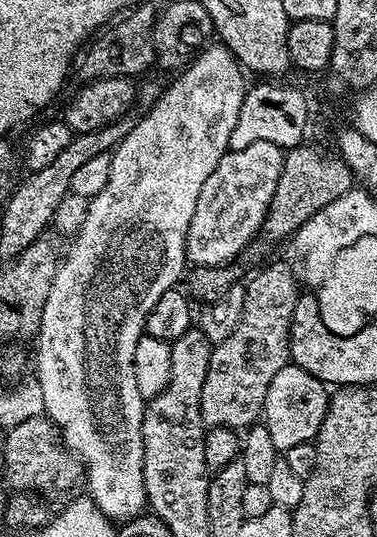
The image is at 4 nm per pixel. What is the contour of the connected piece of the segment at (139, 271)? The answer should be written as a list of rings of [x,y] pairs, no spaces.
[[[214,44],[206,45],[204,49],[202,49],[200,53],[194,57],[193,61],[190,62],[184,70],[180,71],[176,77],[174,77],[177,79],[175,79],[169,87],[166,85],[164,89],[162,89],[160,98],[158,98],[152,106],[148,107],[148,109],[144,111],[145,115],[143,115],[141,119],[138,117],[136,121],[134,121],[129,135],[127,135],[126,138],[124,138],[123,141],[120,142],[120,144],[112,151],[111,176],[107,176],[107,184],[103,184],[103,192],[99,192],[95,197],[88,199],[86,206],[89,207],[87,207],[85,210],[85,219],[82,220],[81,227],[78,228],[77,235],[74,236],[73,243],[71,243],[69,246],[69,251],[67,251],[66,254],[64,251],[63,261],[57,267],[57,275],[55,276],[55,280],[51,280],[51,292],[47,292],[47,304],[43,304],[43,320],[39,324],[38,336],[35,341],[35,364],[37,360],[37,370],[35,370],[35,376],[39,380],[39,388],[43,392],[43,404],[45,405],[44,413],[47,415],[49,421],[52,422],[58,430],[60,430],[62,442],[64,442],[66,447],[68,447],[68,449],[72,451],[72,453],[79,459],[83,467],[83,478],[87,483],[87,486],[89,482],[89,490],[87,490],[88,497],[92,498],[93,503],[96,504],[96,506],[99,507],[101,511],[103,511],[104,514],[106,514],[106,516],[111,520],[118,520],[117,518],[121,518],[120,520],[136,518],[142,513],[142,511],[146,509],[147,506],[145,484],[143,482],[143,452],[145,451],[143,448],[143,416],[145,415],[147,399],[140,394],[139,386],[136,383],[136,345],[139,344],[141,336],[145,334],[147,316],[151,316],[151,312],[155,308],[155,304],[159,304],[159,296],[163,296],[163,292],[174,289],[174,287],[180,283],[177,281],[179,281],[180,278],[182,281],[183,275],[186,273],[187,259],[185,256],[185,245],[187,244],[187,228],[191,228],[191,216],[195,216],[195,204],[199,200],[199,192],[203,192],[203,184],[207,184],[207,176],[211,176],[211,172],[215,172],[215,164],[219,164],[221,157],[229,150],[231,132],[235,128],[235,120],[239,120],[239,108],[243,108],[243,100],[245,99],[245,92],[247,89],[247,81],[245,82],[245,77],[247,77],[246,71],[243,69],[241,63],[238,62],[235,55],[233,55],[231,51],[224,46],[224,44],[216,44],[217,46],[213,45]]]

